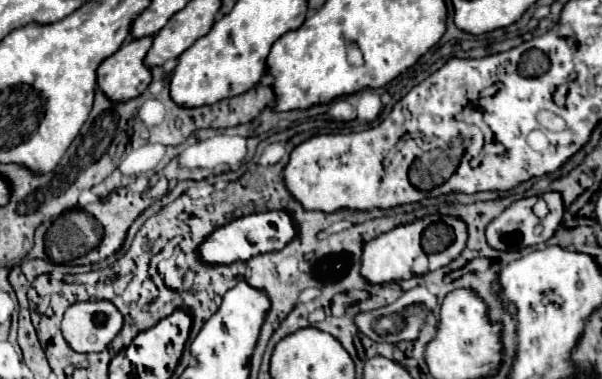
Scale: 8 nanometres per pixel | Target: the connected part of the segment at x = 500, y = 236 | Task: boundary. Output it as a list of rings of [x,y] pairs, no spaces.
[[[557,191],[545,193],[543,199],[545,199],[547,209],[549,209],[549,213],[543,219],[539,219],[533,213],[533,205],[537,203],[537,197],[527,197],[527,199],[519,199],[515,203],[511,203],[499,217],[495,217],[489,223],[489,227],[487,227],[489,245],[493,249],[499,249],[499,251],[521,251],[521,249],[525,249],[529,245],[545,243],[555,233],[555,229],[561,223],[561,217],[563,217],[563,199],[561,199],[561,193],[557,193]]]

